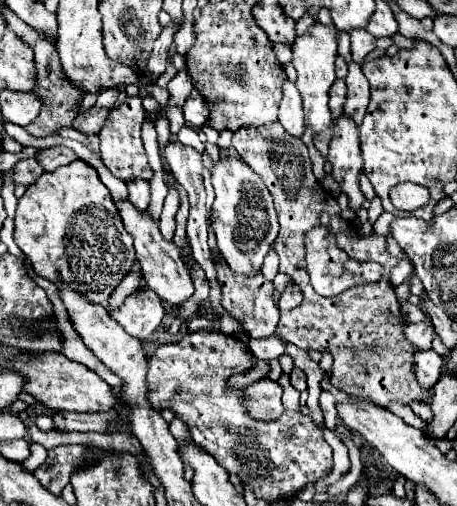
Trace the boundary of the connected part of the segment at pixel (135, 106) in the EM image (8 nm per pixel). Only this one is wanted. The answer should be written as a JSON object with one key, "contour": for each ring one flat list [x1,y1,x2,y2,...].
{"contour":[[139,96,125,98,109,112,109,118,105,120,105,124,99,132,101,160,109,168,109,172,121,180,129,180,135,176,149,180,153,176,153,170,147,164,147,154,145,154,145,148,141,142,141,124,145,120,143,116,145,116,145,108,141,104,141,98]]}

